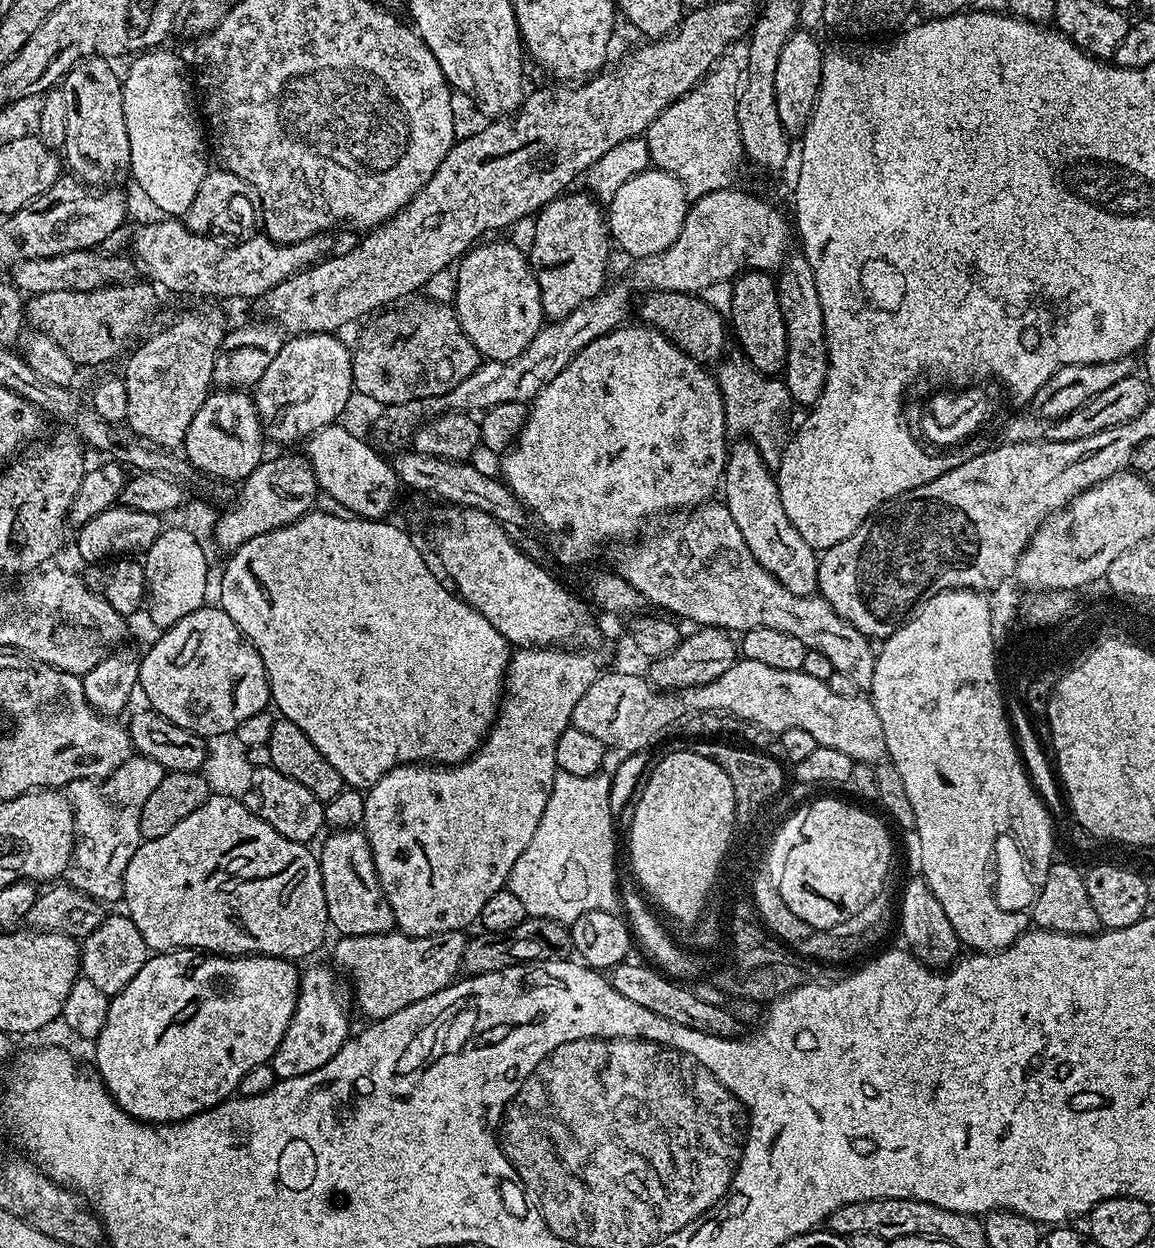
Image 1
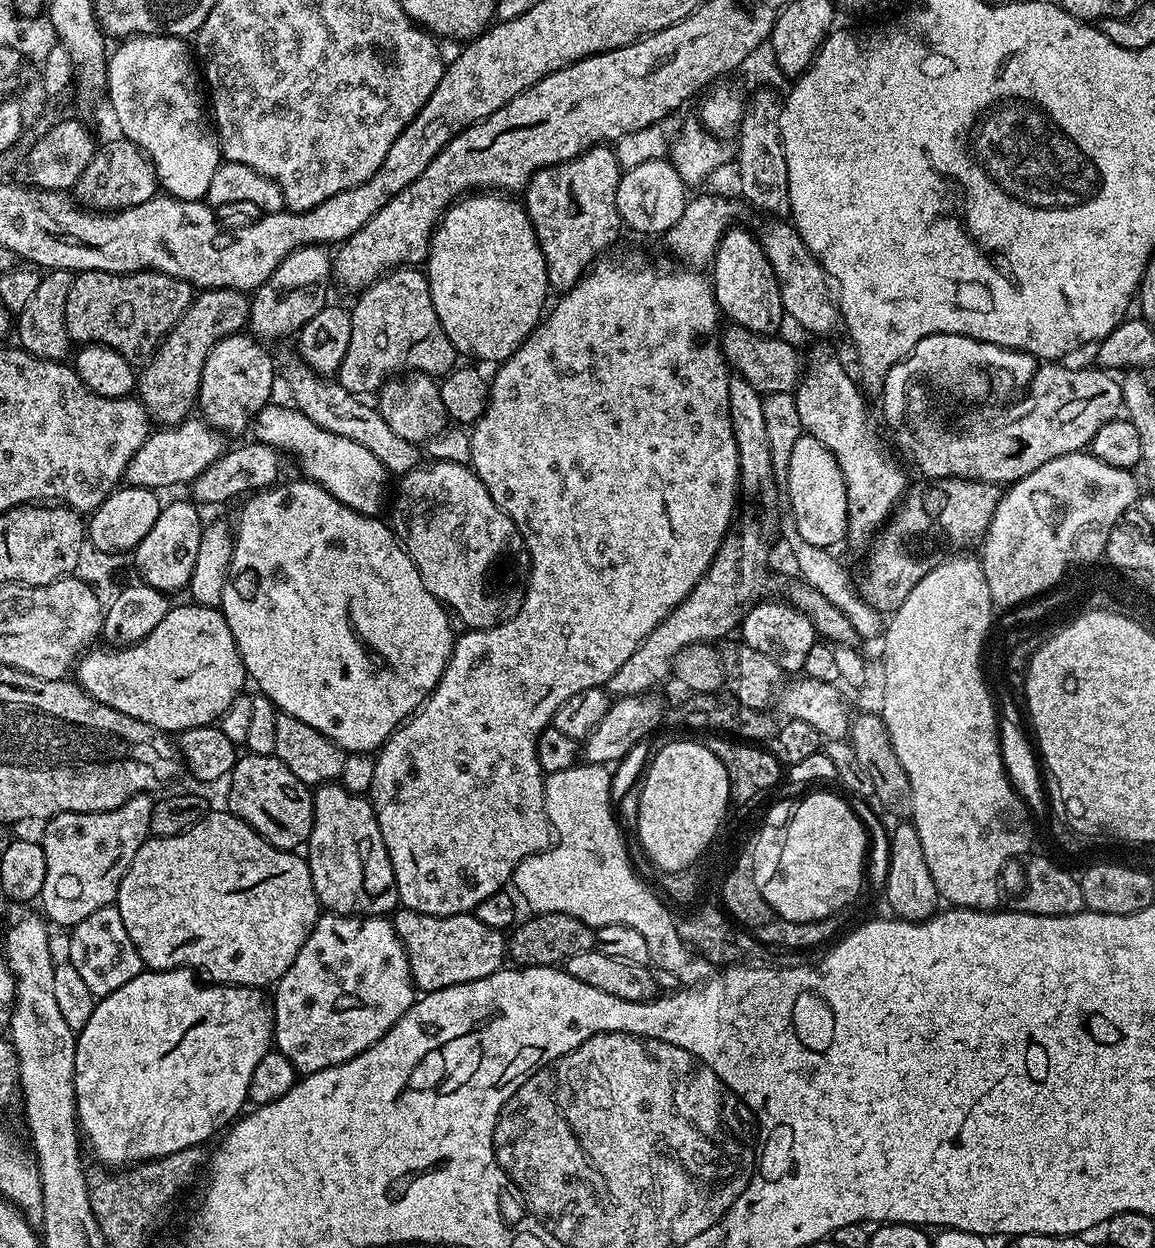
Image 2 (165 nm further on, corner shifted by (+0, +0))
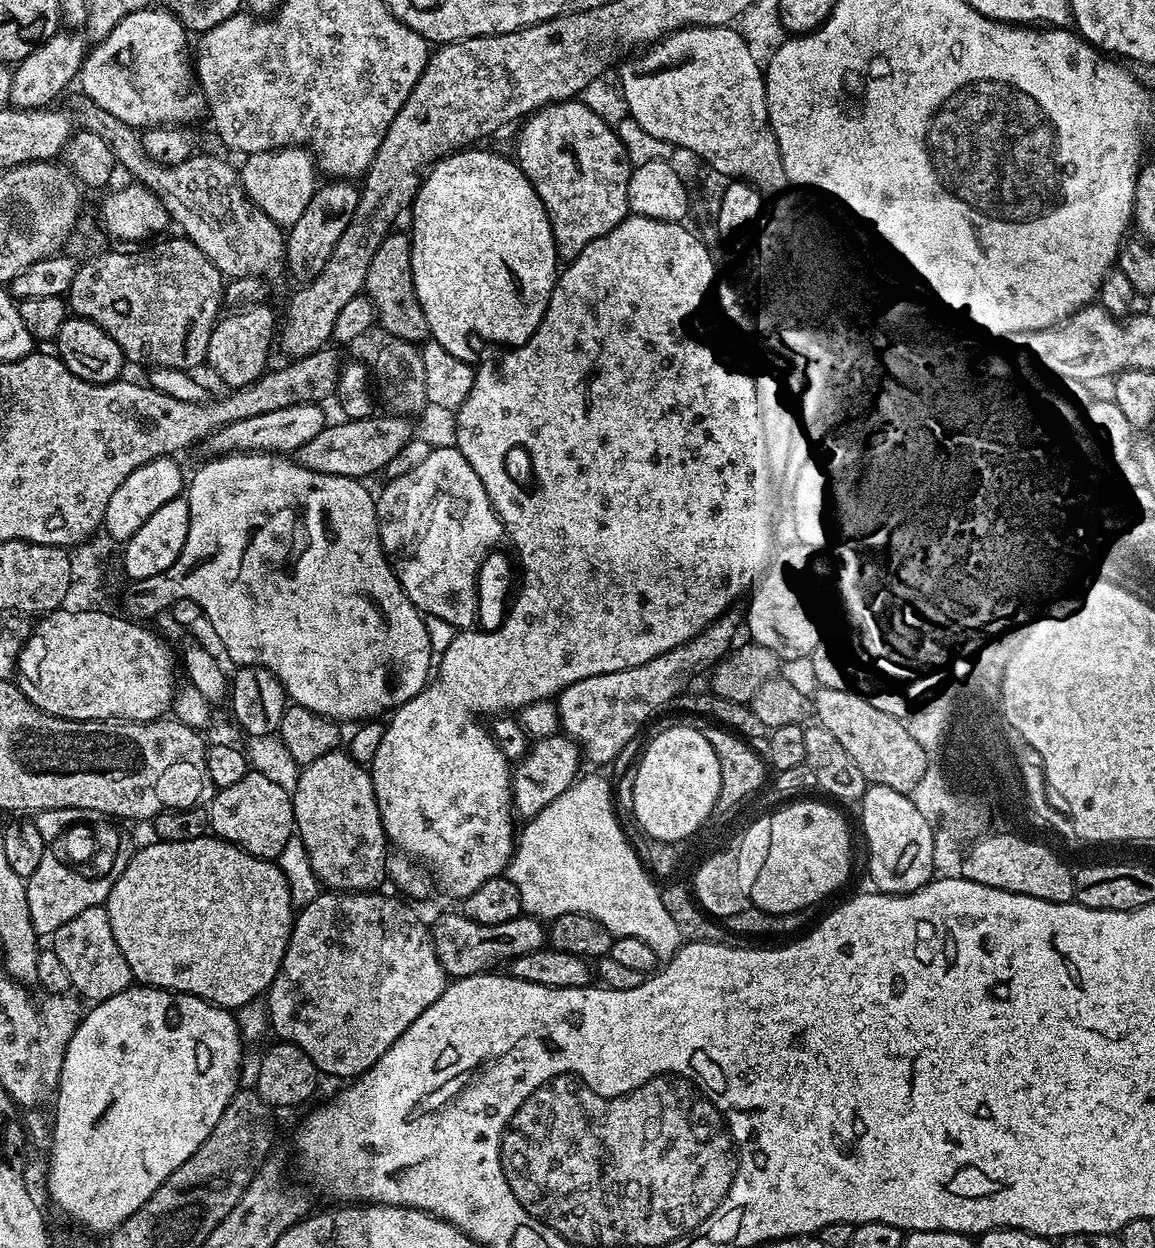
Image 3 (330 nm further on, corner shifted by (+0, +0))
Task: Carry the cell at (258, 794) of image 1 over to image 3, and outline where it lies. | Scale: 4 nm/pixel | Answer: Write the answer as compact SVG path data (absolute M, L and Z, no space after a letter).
M249 770L244 778L233 785L219 789L212 804L207 805L208 827L221 840L237 844L251 856L263 860L275 861L282 854L286 842L296 832L296 819L292 809L289 792L282 790L275 782L270 782L266 775Z

